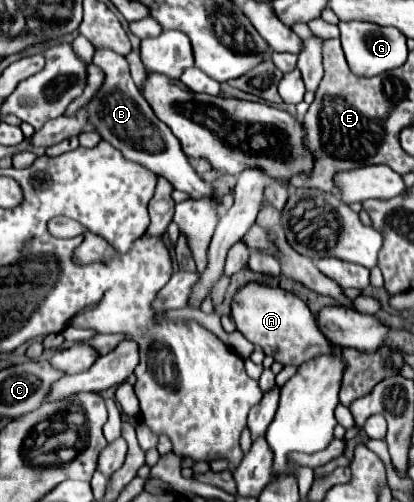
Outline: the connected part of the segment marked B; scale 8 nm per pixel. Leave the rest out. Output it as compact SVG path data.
M99 48L95 50L93 64L97 64L105 80L99 88L99 92L83 106L85 112L89 112L89 124L93 124L95 132L101 136L101 140L109 142L113 148L117 148L125 160L133 160L135 164L141 164L143 168L149 168L153 174L167 178L177 190L183 190L191 194L191 198L203 198L213 188L199 178L199 174L189 164L189 158L181 150L179 140L173 136L167 124L163 124L135 86L129 74L129 64L123 56L115 54L113 50Z

